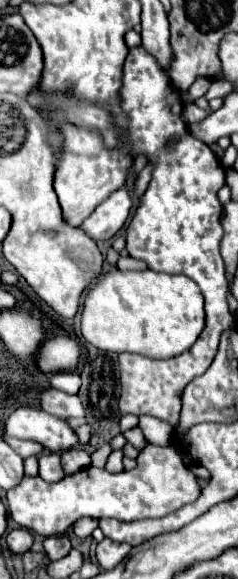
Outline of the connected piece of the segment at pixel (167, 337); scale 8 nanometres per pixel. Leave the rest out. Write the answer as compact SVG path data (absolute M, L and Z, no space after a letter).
M109 269L89 289L81 331L87 343L115 353L137 353L153 359L171 359L185 353L205 327L203 295L185 275L167 275L151 269L121 271Z

